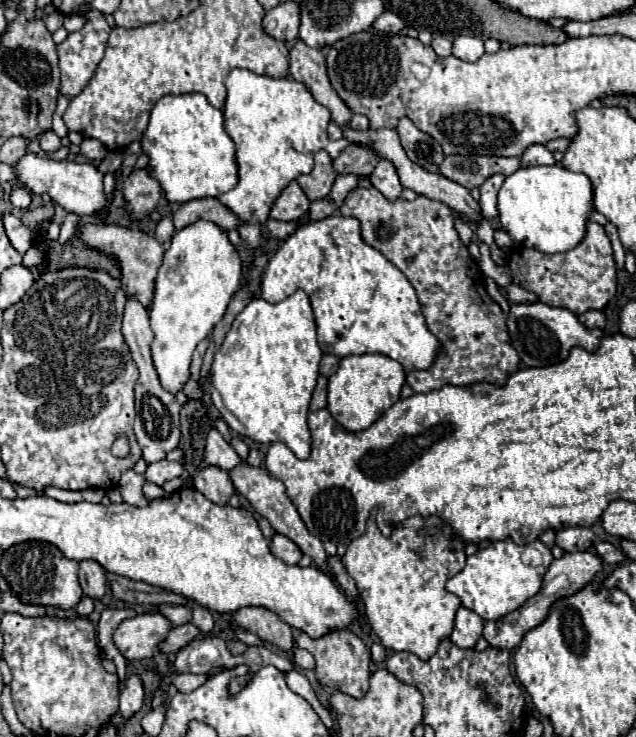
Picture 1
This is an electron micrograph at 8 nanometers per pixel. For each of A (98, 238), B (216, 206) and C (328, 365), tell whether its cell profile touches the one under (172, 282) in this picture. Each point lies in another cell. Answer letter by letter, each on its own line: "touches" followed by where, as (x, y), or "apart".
A: touches (155, 279)
B: touches (203, 219)
C: apart

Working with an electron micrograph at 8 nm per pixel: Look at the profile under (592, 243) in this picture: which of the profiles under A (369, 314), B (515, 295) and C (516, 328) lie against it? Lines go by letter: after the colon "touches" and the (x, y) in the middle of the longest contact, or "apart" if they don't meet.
A: apart
B: touches (525, 290)
C: touches (558, 307)

